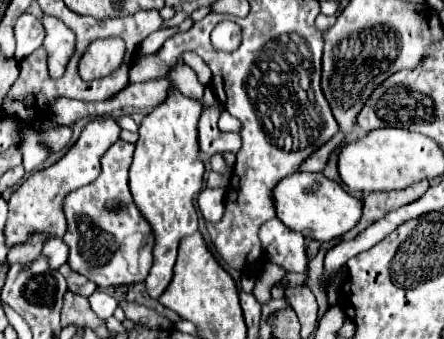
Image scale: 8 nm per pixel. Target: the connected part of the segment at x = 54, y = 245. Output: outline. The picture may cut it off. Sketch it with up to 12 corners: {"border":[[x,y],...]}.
{"border":[[51,238],[40,257],[48,259],[50,270],[67,262],[69,248],[63,239]]}

